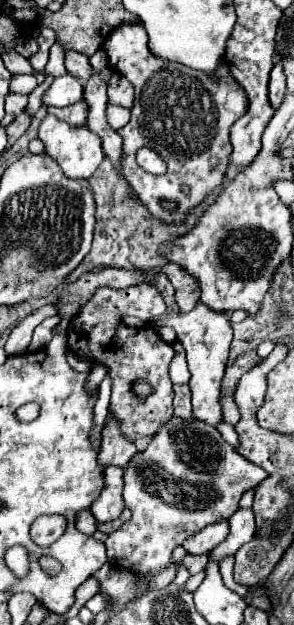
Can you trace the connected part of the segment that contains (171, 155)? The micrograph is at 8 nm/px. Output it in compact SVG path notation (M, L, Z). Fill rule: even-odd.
M141 22L117 26L117 30L113 30L113 34L109 34L109 38L105 40L103 50L109 58L109 66L115 70L119 68L117 72L121 72L135 86L135 102L131 108L131 120L121 130L117 130L117 134L123 138L123 164L121 164L123 176L133 186L133 190L139 194L139 198L145 202L145 206L149 208L149 212L154 218L162 222L181 222L193 206L197 206L211 190L215 190L223 182L227 164L229 164L229 156L231 156L229 128L247 110L245 92L241 90L241 86L237 86L237 82L233 82L233 76L231 76L225 60L221 60L221 70L217 70L217 74L215 74L215 78L219 78L219 82L215 84L209 78L209 74L201 74L201 70L189 70L187 66L181 66L179 62L165 62L163 58L153 56ZM229 88L231 88L231 104L235 104L235 114L225 108ZM143 146L157 150L161 154L161 158L167 162L169 170L163 176L151 176L145 172L139 174L141 168L135 160L135 154ZM163 198L175 202L177 208L175 210L163 209L160 206Z

